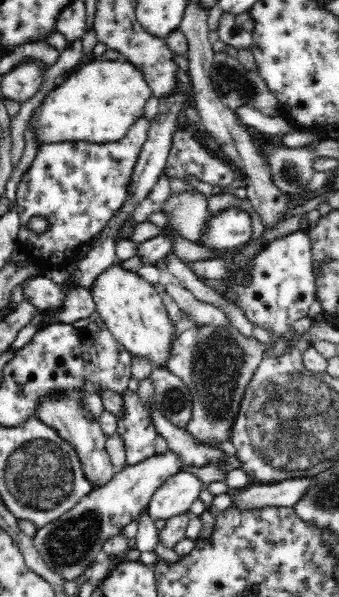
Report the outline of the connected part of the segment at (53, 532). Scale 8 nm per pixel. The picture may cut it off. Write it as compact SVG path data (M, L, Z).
M168 448L164 453L156 453L136 465L127 465L122 471L115 472L104 487L94 488L68 513L38 529L32 541L44 563L62 574L66 581L82 580L88 567L96 561L103 542L132 523L140 510L146 509L152 494L162 482L180 471L184 471L184 460Z

